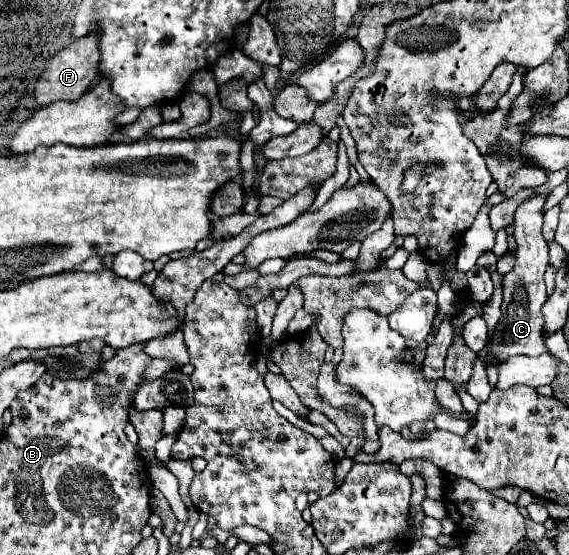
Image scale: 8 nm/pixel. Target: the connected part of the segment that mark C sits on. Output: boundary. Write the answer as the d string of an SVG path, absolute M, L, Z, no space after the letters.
M532 196L524 204L518 206L514 216L514 238L516 238L516 266L508 272L502 280L504 284L504 302L502 302L502 316L494 328L490 344L478 352L478 358L488 364L488 356L496 356L498 364L510 356L540 356L548 352L542 328L542 306L548 298L544 272L548 266L548 242L542 236L542 206L546 196Z

